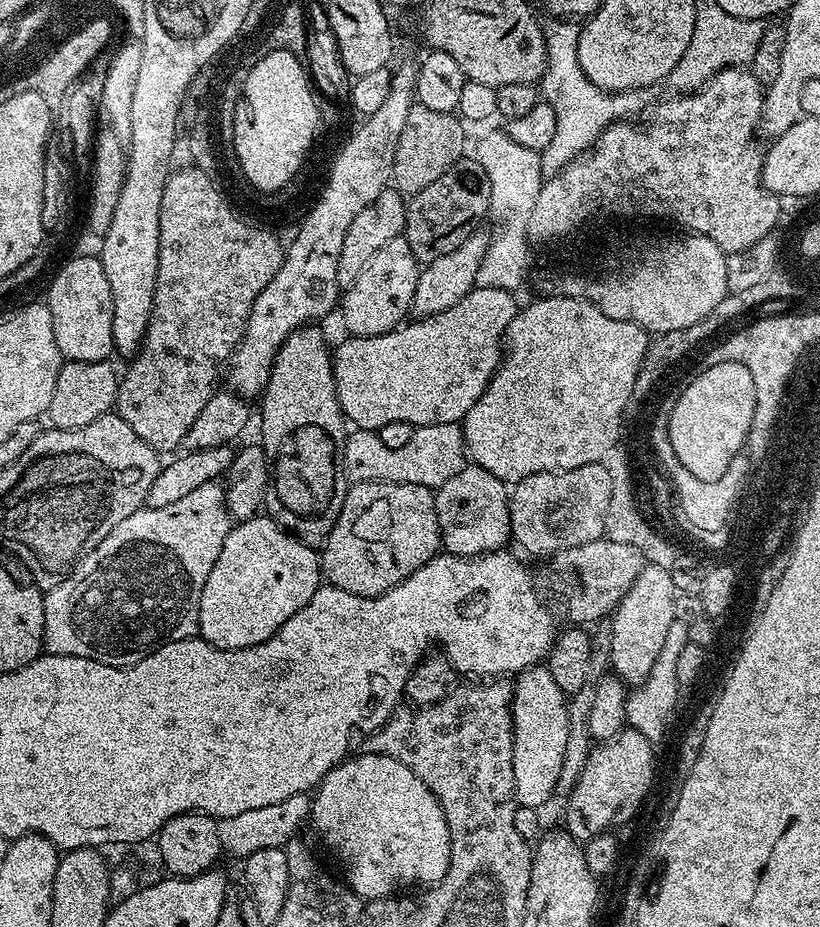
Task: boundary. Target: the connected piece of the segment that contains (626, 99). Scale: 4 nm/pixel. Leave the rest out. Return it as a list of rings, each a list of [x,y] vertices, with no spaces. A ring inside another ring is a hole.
[[[552,22],[544,28],[544,41],[548,43],[548,65],[544,79],[539,81],[538,88],[542,93],[543,103],[554,110],[556,125],[554,139],[546,150],[540,153],[540,165],[545,177],[561,172],[576,156],[587,152],[593,142],[607,130],[611,124],[628,122],[644,108],[643,91],[603,92],[582,70],[578,62],[578,38],[581,25],[576,22]]]

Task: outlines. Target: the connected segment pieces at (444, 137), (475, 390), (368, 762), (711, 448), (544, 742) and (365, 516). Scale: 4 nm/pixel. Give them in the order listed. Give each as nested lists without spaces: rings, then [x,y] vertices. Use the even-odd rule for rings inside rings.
[[[419,102],[413,103],[410,114],[406,114],[406,126],[402,126],[402,134],[398,138],[398,150],[394,150],[391,183],[401,193],[415,194],[426,190],[430,182],[438,182],[438,178],[442,178],[442,174],[446,174],[446,170],[450,170],[450,166],[454,166],[454,162],[458,162],[465,155],[463,126],[465,127],[459,115],[442,110],[430,110],[430,106],[422,106]]]
[[[473,288],[470,294],[466,294],[466,298],[462,298],[462,302],[458,302],[458,306],[450,306],[450,310],[442,310],[442,314],[434,314],[423,318],[413,319],[413,324],[409,322],[401,323],[392,329],[391,332],[383,332],[377,336],[354,336],[349,335],[348,340],[344,340],[340,345],[335,345],[332,355],[332,373],[334,374],[334,382],[336,383],[336,397],[340,403],[341,410],[344,411],[345,417],[349,421],[352,420],[357,429],[360,430],[379,430],[382,426],[386,426],[390,422],[406,422],[413,426],[423,426],[426,424],[460,424],[464,419],[464,415],[474,406],[474,402],[478,402],[478,398],[482,398],[482,394],[486,390],[486,386],[491,382],[493,374],[500,367],[502,359],[502,345],[504,343],[504,331],[510,326],[510,322],[516,316],[518,311],[517,297],[513,293],[506,290],[494,290],[493,288]]]
[[[365,751],[363,755],[356,757],[353,755],[351,758],[337,764],[335,768],[331,768],[315,789],[314,795],[310,800],[310,826],[312,824],[317,838],[340,859],[340,864],[344,867],[345,877],[343,876],[343,879],[348,887],[366,900],[382,900],[386,896],[395,896],[401,891],[399,888],[412,888],[415,884],[424,884],[420,886],[439,884],[444,879],[446,870],[450,866],[450,850],[452,849],[450,830],[448,829],[442,806],[422,782],[422,778],[418,778],[418,774],[414,774],[414,770],[410,770],[410,766],[402,766],[402,762],[398,762],[389,756],[381,756],[378,752]]]
[[[738,362],[710,366],[698,374],[678,398],[666,424],[670,446],[695,478],[714,483],[726,474],[731,459],[743,448],[754,410],[754,380],[746,366]]]
[[[546,666],[528,668],[515,677],[512,690],[512,741],[514,742],[514,786],[517,801],[523,807],[543,809],[548,799],[553,799],[556,783],[562,774],[562,758],[566,755],[568,734],[569,697],[554,682],[554,674]]]
[[[356,482],[344,495],[344,505],[319,558],[327,583],[350,594],[377,596],[398,586],[441,548],[433,489],[417,484]]]

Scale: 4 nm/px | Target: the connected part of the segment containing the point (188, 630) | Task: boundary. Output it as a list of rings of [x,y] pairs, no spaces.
[[[219,483],[203,484],[198,490],[190,490],[186,498],[178,498],[171,506],[161,508],[139,508],[130,518],[118,522],[102,542],[90,553],[86,554],[72,569],[67,578],[58,582],[58,586],[47,589],[44,592],[44,646],[43,651],[49,656],[62,654],[63,656],[77,656],[78,658],[90,658],[94,662],[102,662],[110,666],[126,667],[127,664],[137,664],[143,656],[148,656],[155,648],[160,648],[170,642],[179,640],[191,640],[200,631],[198,622],[198,610],[202,598],[202,586],[206,586],[206,578],[210,578],[210,570],[214,570],[214,562],[218,562],[218,554],[222,550],[222,542],[226,542],[226,534],[232,528],[234,520],[225,507],[225,489]]]

